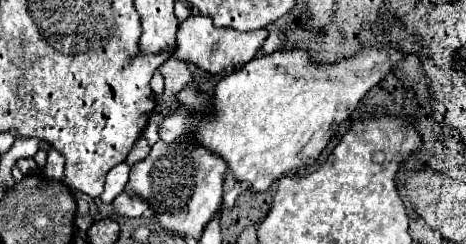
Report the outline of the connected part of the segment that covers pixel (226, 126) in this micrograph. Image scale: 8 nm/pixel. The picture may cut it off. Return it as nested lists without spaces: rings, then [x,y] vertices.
[[[302,47],[278,49],[268,55],[258,55],[216,85],[212,117],[196,119],[194,115],[168,115],[160,123],[158,133],[160,139],[166,143],[172,143],[174,139],[186,135],[194,137],[196,143],[226,159],[228,169],[232,169],[238,181],[246,181],[252,191],[266,191],[276,179],[304,169],[308,157],[310,163],[314,163],[322,149],[328,145],[330,137],[336,133],[340,121],[346,121],[358,107],[360,99],[368,93],[368,89],[380,83],[388,75],[392,65],[400,63],[402,59],[404,51],[400,47],[362,47],[352,57],[338,59],[336,63],[324,63]]]

